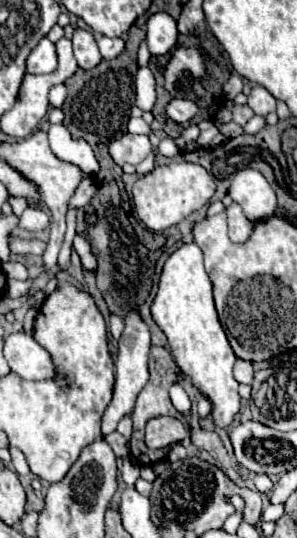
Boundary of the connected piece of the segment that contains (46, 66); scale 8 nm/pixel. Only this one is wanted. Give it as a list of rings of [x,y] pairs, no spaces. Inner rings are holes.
[[[42,38],[38,46],[30,52],[26,60],[26,72],[28,74],[50,74],[56,70],[56,48],[48,38]]]

